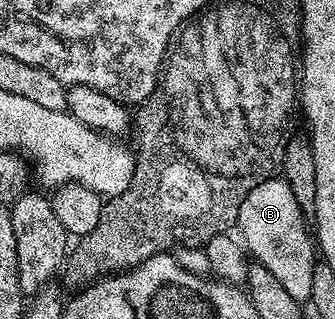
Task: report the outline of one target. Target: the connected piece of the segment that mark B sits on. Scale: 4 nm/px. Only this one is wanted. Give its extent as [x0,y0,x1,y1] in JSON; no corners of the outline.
[236,176,316,303]

